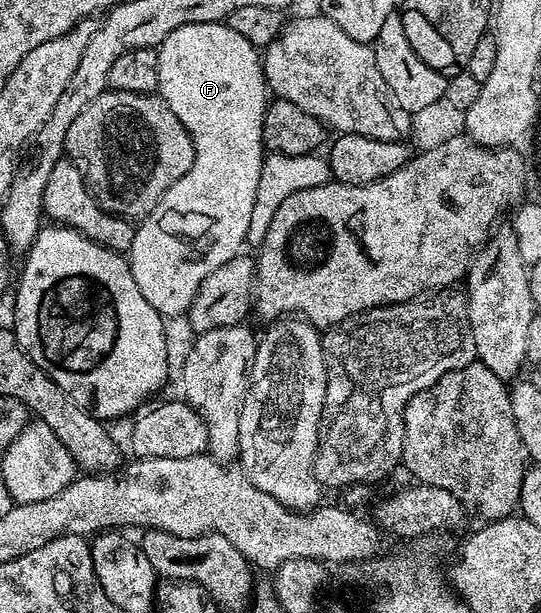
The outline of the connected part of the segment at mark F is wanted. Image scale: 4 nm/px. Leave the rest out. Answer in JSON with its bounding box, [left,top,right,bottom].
[129,22,269,317]

